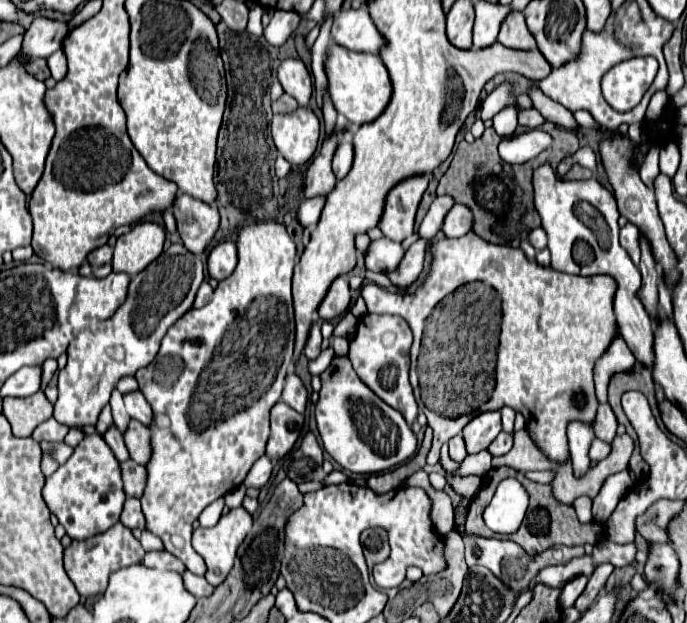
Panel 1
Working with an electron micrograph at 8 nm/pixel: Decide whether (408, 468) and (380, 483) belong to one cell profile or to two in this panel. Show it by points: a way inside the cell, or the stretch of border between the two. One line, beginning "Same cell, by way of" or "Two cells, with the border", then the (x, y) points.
Same cell, by way of (395, 479)

